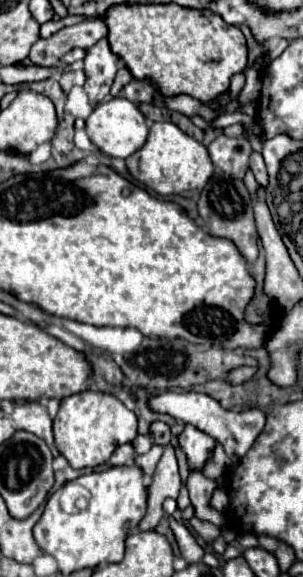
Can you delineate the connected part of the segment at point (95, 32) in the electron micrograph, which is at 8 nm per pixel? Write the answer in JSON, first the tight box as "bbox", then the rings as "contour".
{"bbox":[31,18,107,66],"contour":[[[95,18],[95,20],[83,20],[75,26],[67,26],[61,28],[57,34],[53,34],[47,40],[37,40],[31,48],[31,62],[37,66],[53,66],[59,64],[61,56],[67,54],[73,48],[83,48],[89,50],[91,46],[95,46],[99,40],[107,38],[107,24],[103,18]]]}

